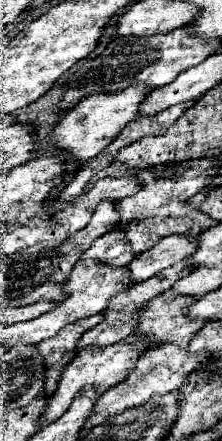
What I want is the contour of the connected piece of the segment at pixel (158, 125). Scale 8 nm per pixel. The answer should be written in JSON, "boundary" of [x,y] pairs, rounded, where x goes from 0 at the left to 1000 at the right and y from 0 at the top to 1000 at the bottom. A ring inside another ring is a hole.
{"boundary":[[[847,227],[847,231],[793,236],[793,240],[757,245],[757,249],[730,249],[730,254],[712,254],[712,259],[694,259],[694,263],[649,263],[649,268],[604,272],[595,281],[577,281],[577,286],[541,299],[532,317],[514,317],[514,322],[459,345],[459,354],[505,354],[505,358],[514,358],[559,331],[577,331],[577,327],[595,327],[595,322],[613,322],[613,317],[631,317],[631,313],[649,313],[649,308],[721,308],[721,304],[739,304],[739,299],[802,272],[802,263],[820,263],[820,254],[838,254],[847,245],[865,245],[883,231],[892,231],[892,227]]]}

